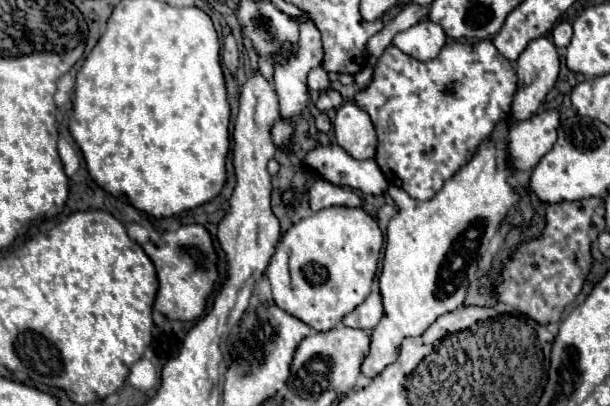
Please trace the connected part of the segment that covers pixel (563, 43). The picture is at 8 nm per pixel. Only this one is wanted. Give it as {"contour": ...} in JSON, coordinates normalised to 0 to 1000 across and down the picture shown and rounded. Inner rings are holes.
{"contour":[[[916,54],[916,59],[910,64],[910,74],[907,74],[907,108],[910,108],[913,118],[930,118],[936,89],[939,89],[936,59],[933,59],[933,54]]]}

